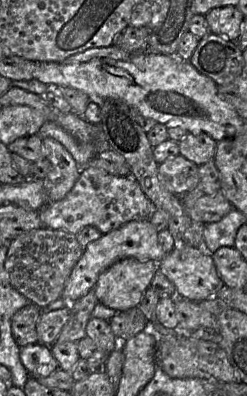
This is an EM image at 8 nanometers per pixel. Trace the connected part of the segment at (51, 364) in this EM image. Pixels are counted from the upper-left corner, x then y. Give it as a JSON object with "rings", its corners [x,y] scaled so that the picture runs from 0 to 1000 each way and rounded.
{"rings":[[[166,866],[113,871],[81,881],[77,899],[121,952],[142,957],[190,952],[239,932],[206,874]]]}

